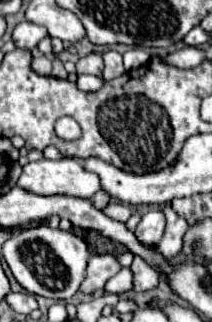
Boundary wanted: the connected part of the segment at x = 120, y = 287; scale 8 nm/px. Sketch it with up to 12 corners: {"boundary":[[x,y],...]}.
{"boundary":[[124,267],[108,279],[104,291],[124,293],[132,287],[132,273]]}

